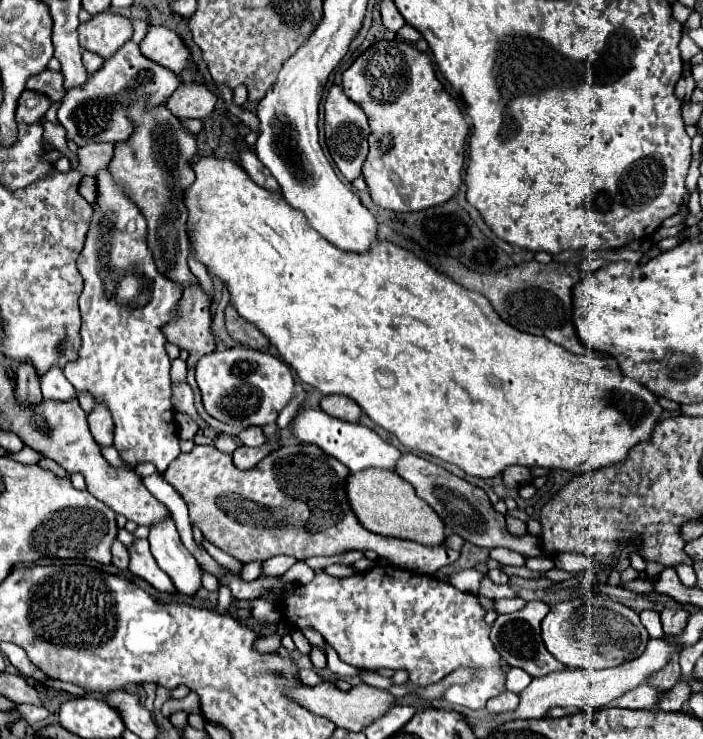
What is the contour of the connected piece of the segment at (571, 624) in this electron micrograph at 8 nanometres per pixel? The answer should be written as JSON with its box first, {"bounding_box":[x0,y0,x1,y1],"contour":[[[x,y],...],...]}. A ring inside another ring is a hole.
{"bounding_box":[542,595,650,669],"contour":[[[598,595],[598,603],[576,599],[554,605],[542,621],[542,639],[546,649],[568,667],[608,669],[640,657],[650,637],[636,611]]]}

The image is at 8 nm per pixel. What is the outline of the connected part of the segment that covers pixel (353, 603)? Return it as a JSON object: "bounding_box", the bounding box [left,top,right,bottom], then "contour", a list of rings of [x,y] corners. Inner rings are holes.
{"bounding_box":[222,565,506,709],"contour":[[[374,565],[368,571],[354,573],[350,577],[330,577],[326,573],[316,573],[310,583],[300,585],[282,581],[282,577],[278,575],[244,581],[240,571],[230,569],[228,575],[222,577],[222,583],[232,591],[234,599],[258,599],[272,593],[280,601],[286,601],[286,605],[282,605],[282,613],[294,629],[318,631],[344,663],[362,671],[376,671],[378,667],[388,667],[394,671],[404,669],[408,671],[412,683],[426,687],[442,681],[458,667],[468,667],[472,671],[472,681],[466,685],[452,685],[442,695],[442,699],[446,699],[448,703],[464,705],[468,709],[484,709],[490,697],[496,697],[504,691],[506,677],[500,667],[500,655],[494,651],[492,641],[488,639],[490,627],[484,621],[486,611],[480,605],[478,597],[462,593],[450,583],[438,581],[432,575],[420,575],[416,571],[404,571],[392,565]]]}

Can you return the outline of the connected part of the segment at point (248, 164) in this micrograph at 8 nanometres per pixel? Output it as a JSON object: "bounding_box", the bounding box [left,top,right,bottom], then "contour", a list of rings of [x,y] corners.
{"bounding_box":[240,151,280,193],"contour":[[[250,151],[240,153],[240,161],[242,161],[244,171],[246,171],[258,185],[262,185],[264,189],[270,189],[270,191],[278,191],[278,193],[280,193],[280,185],[274,181],[272,173],[268,173],[268,169],[260,163],[260,159],[258,159],[254,153],[250,153]]]}

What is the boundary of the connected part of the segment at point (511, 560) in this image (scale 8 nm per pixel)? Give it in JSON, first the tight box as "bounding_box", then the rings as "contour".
{"bounding_box":[494,549,524,567],"contour":[[[494,549],[494,559],[500,565],[514,565],[514,567],[522,567],[524,565],[524,557],[516,551],[508,551],[508,549]]]}

